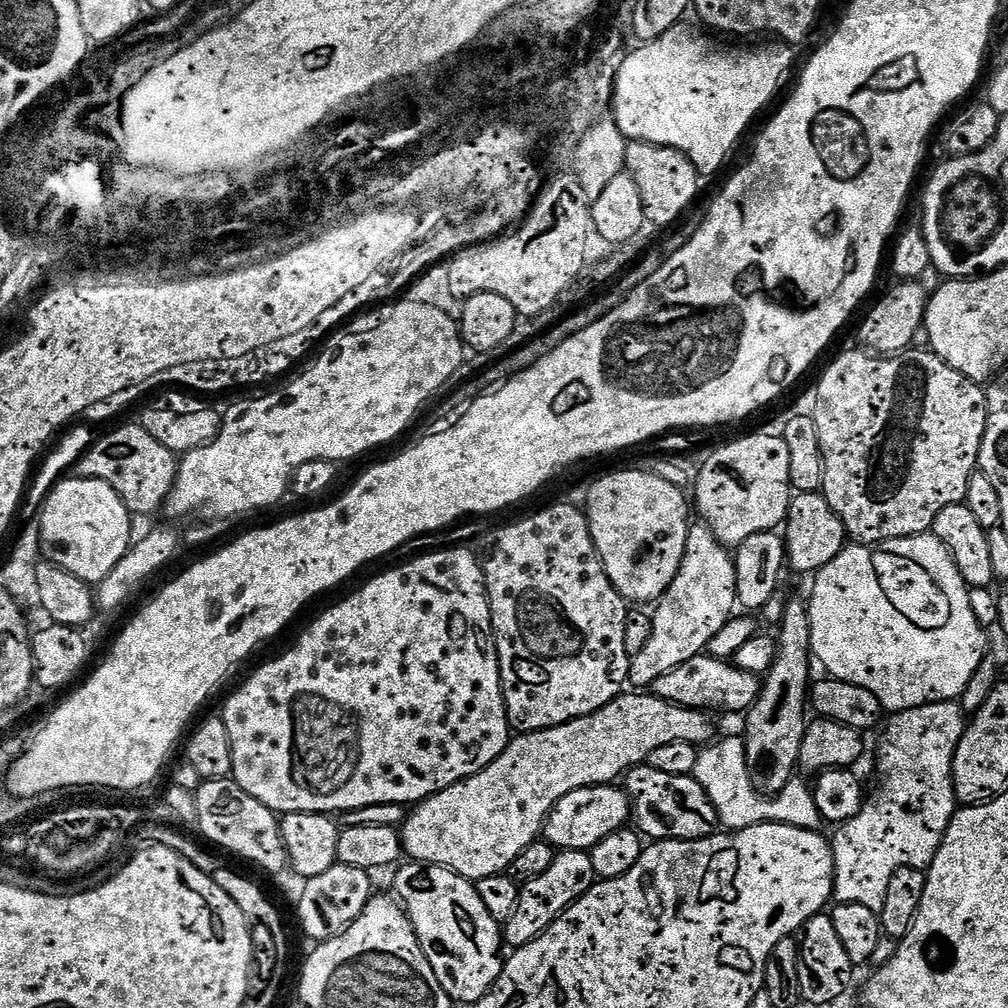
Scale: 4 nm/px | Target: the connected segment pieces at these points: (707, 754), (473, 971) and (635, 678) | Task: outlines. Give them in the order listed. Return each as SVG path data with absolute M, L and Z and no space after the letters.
M736 735L718 740L699 749L700 757L696 763L694 775L702 790L706 790L710 802L714 802L714 810L718 810L718 818L725 829L749 828L755 824L769 822L789 824L799 828L819 829L821 827L822 821L816 805L816 797L809 785L807 788L800 778L793 778L781 792L775 794L759 792L752 784L748 773L743 739Z
M404 862L395 869L396 892L404 905L409 920L412 921L418 942L434 970L434 978L446 990L446 994L457 1005L475 1006L479 1000L494 986L494 982L504 969L504 960L500 956L502 949L502 928L494 918L490 918L490 910L486 910L482 898L478 898L475 883L464 880L449 868L437 864L421 864Z
M696 522L689 527L678 574L655 608L656 612L651 613L653 630L650 642L628 661L628 684L636 690L651 689L662 675L703 653L710 638L714 638L714 634L718 634L718 630L722 630L737 611L733 553L709 530L707 524Z

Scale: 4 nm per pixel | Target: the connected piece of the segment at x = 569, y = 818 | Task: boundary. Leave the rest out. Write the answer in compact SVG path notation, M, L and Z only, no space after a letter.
M595 784L592 788L579 788L566 794L566 798L554 806L548 821L544 823L543 839L557 850L588 852L598 842L602 842L602 838L625 827L633 810L627 791L623 787L616 787L620 786Z

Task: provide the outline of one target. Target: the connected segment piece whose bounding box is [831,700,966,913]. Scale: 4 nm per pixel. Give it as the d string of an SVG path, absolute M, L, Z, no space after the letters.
M947 700L946 702L934 702L926 706L914 706L914 710L902 710L895 713L891 717L892 720L888 724L888 729L879 737L879 748L877 750L878 768L883 774L884 781L880 784L880 789L876 793L867 797L864 809L860 811L854 818L847 820L845 824L839 825L835 829L836 836L831 837L832 853L836 859L836 877L834 878L834 886L832 887L835 899L841 904L861 904L862 906L870 906L870 910L879 912L882 910L882 902L886 902L886 890L890 887L890 878L894 878L894 870L899 868L923 868L927 869L932 859L938 854L938 850L944 841L946 830L950 826L952 816L958 811L958 801L956 791L954 790L954 782L952 781L952 767L954 766L954 754L958 742L964 737L964 729L966 727L966 713L957 701Z

